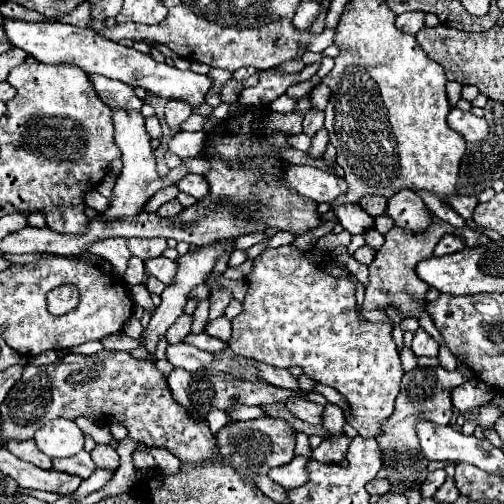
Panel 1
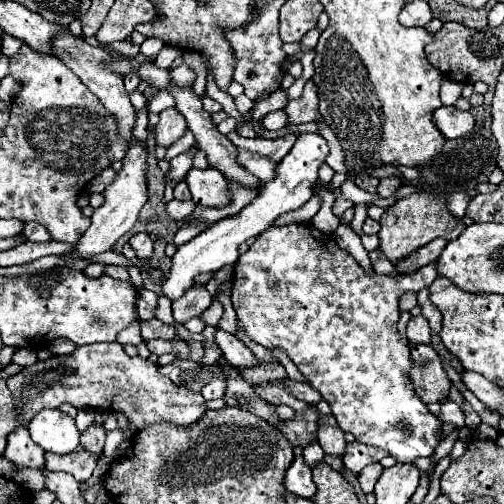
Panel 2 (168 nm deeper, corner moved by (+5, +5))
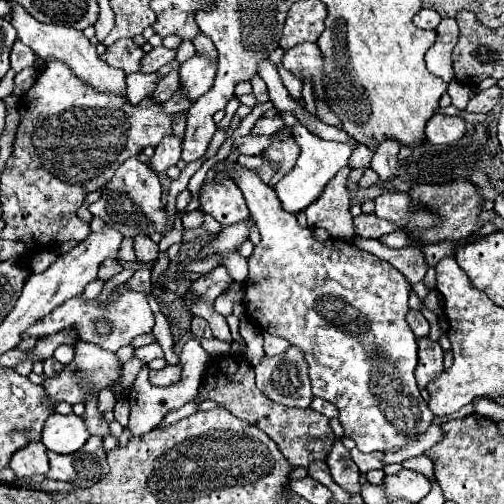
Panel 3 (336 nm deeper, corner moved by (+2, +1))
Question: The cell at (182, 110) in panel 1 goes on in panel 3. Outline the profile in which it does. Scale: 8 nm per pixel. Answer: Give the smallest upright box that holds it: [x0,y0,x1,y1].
[148,135,182,175]

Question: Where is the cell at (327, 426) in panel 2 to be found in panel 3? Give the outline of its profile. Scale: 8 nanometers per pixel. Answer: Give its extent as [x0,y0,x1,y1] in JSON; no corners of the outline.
[326,441,360,493]

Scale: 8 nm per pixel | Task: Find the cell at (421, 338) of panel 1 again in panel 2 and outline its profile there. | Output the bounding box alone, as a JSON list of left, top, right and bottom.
[407,315,431,345]

